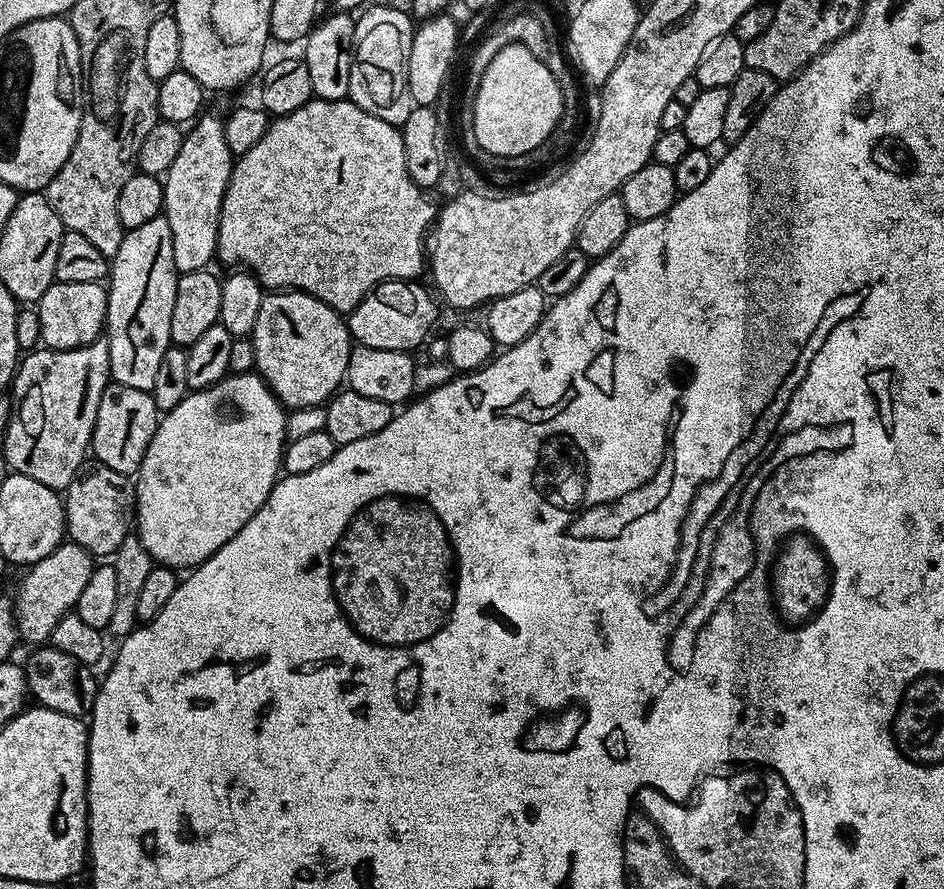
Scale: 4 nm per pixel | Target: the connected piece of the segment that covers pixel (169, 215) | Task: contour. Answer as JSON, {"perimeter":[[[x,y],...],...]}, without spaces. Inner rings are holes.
{"perimeter":[[[199,117],[187,129],[182,150],[174,158],[174,166],[162,178],[164,185],[163,216],[170,222],[174,266],[177,273],[207,269],[217,255],[216,239],[222,214],[222,198],[230,182],[234,157],[226,142],[224,120],[221,117]]]}

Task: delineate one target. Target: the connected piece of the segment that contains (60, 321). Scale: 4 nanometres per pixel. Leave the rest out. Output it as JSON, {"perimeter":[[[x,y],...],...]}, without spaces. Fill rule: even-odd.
{"perimeter":[[[54,282],[38,301],[41,341],[49,348],[70,350],[101,339],[108,319],[108,290],[100,282]]]}

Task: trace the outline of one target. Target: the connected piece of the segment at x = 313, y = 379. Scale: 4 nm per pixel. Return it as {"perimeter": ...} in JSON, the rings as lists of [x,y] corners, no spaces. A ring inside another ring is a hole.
{"perimeter":[[[276,290],[265,295],[251,334],[255,371],[285,409],[318,408],[341,391],[354,347],[345,317],[305,292]]]}

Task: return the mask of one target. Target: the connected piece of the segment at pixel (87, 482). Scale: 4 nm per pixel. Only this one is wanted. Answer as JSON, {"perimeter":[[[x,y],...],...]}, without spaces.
{"perimeter":[[[99,462],[89,463],[80,475],[74,478],[74,482],[70,482],[62,499],[67,539],[82,546],[82,550],[86,550],[94,558],[111,558],[118,550],[118,546],[122,546],[122,538],[126,538],[133,531],[136,519],[136,485],[131,475],[110,470],[110,466]]]}

